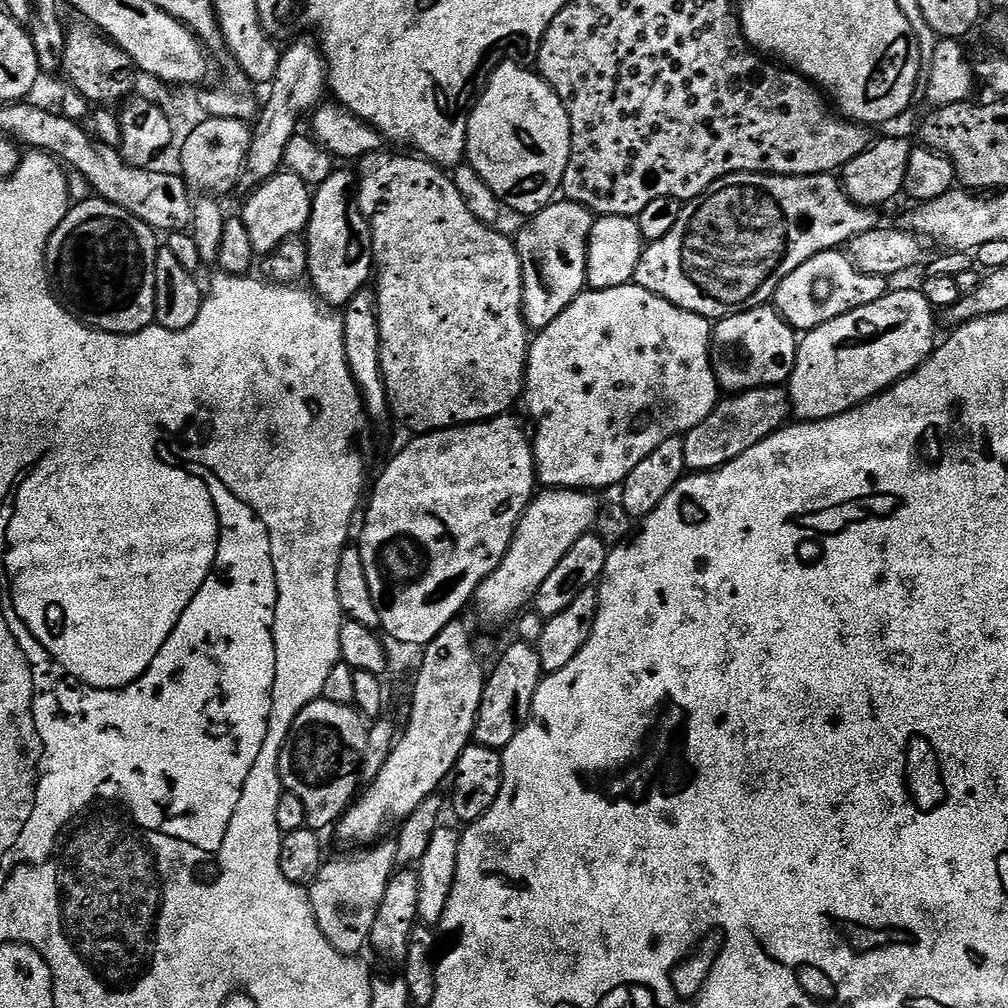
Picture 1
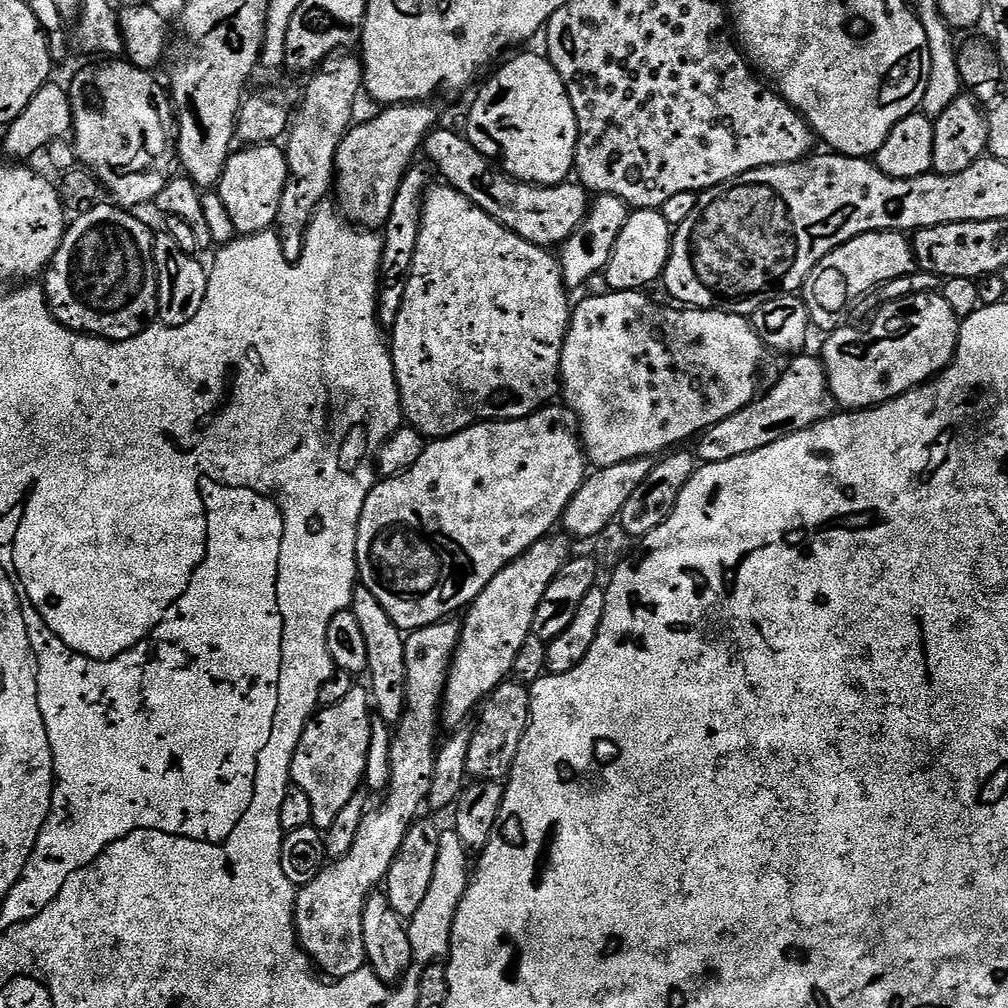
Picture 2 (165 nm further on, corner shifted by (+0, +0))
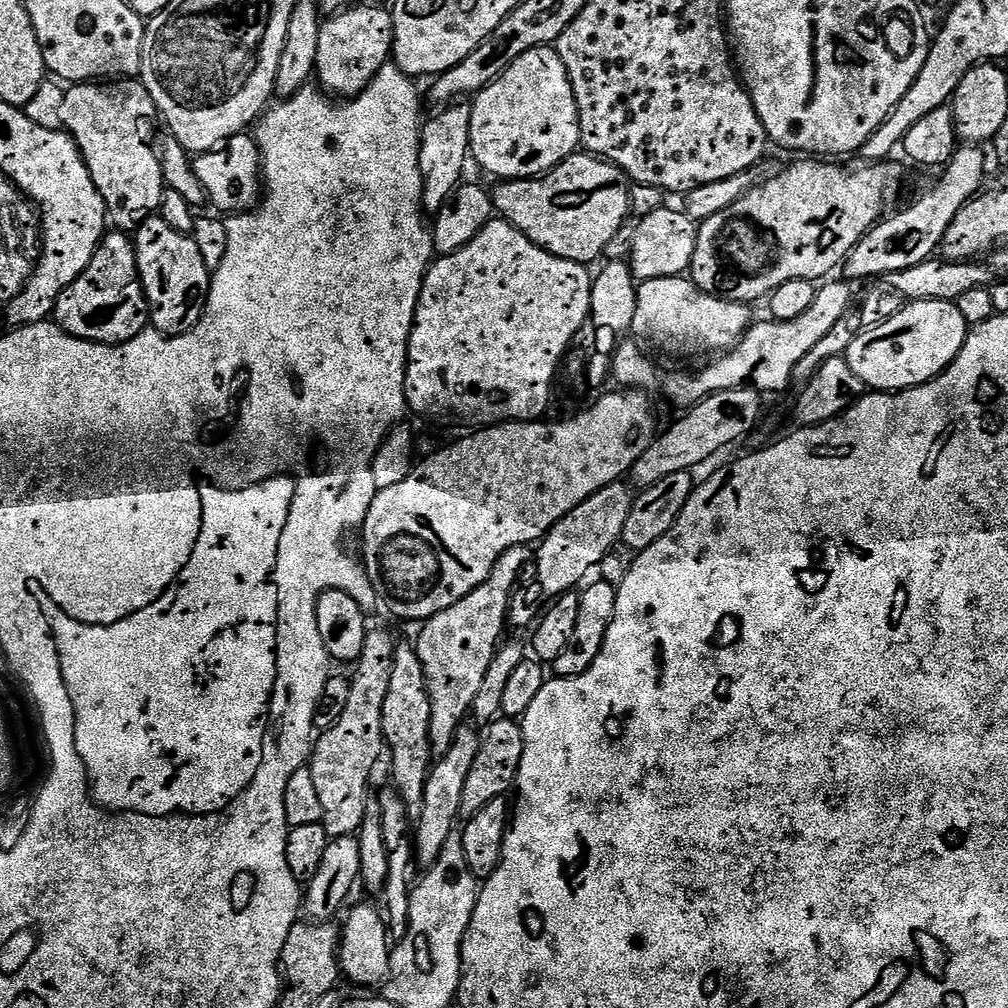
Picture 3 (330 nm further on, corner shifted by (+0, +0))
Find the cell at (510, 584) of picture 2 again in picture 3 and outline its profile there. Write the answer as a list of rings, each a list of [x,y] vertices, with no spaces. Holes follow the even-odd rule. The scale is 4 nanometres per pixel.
[[[624,482],[611,484],[583,500],[545,534],[534,552],[536,584],[530,585],[525,592],[517,590],[512,593],[512,604],[508,608],[511,627],[531,629],[537,623],[546,602],[555,600],[565,592],[579,589],[599,569],[600,563],[621,543],[620,535],[630,518],[633,499],[634,492]]]

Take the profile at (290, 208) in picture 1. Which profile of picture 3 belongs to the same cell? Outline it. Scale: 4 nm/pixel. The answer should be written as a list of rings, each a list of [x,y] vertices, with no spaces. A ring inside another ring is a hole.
[[[251,135],[233,136],[214,152],[199,153],[193,159],[194,172],[208,194],[211,207],[221,208],[224,214],[243,214],[255,209],[262,200],[262,161],[260,147]]]

